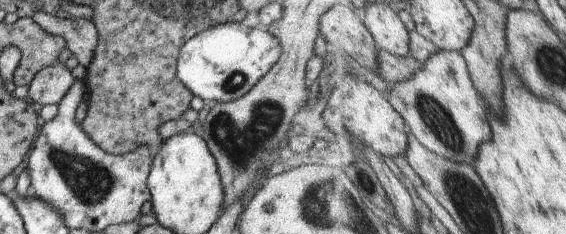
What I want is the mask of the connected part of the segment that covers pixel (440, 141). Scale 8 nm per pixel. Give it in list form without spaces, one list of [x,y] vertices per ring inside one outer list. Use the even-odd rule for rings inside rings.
[[[457,50],[434,54],[411,80],[393,85],[389,94],[409,133],[436,155],[473,165],[481,145],[493,140],[489,113],[471,80],[465,57]]]

